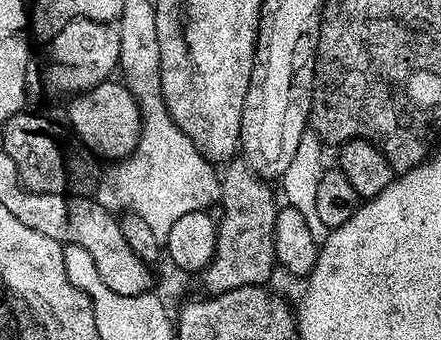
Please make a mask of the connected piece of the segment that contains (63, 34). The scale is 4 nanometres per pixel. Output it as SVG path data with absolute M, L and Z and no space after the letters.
M81 16L64 30L57 32L45 45L46 61L42 64L42 80L54 92L81 94L97 84L107 83L110 71L118 68L120 42L118 33L109 23L101 20L89 20Z

